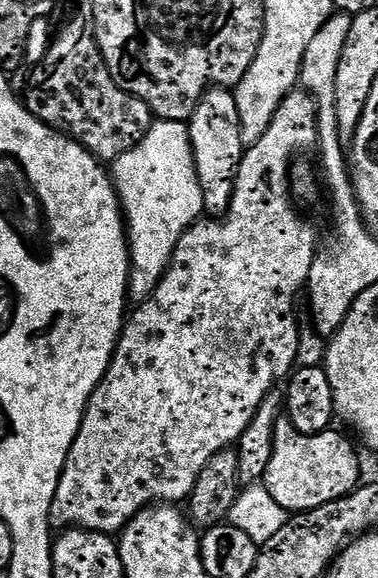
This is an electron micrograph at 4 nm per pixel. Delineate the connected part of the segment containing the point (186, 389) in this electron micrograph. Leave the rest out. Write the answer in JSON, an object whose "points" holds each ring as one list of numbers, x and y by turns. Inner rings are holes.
{"points":[[280,113,272,117,272,125,268,125,264,137,260,137,260,141,243,150,236,173,236,193,232,193,230,212,221,217,203,217,184,232,176,245,166,276,160,280,150,298,135,306,138,308,135,311,133,308,132,314,127,318,126,325,122,328,122,336,118,338,118,348,114,350,114,360,110,362,102,384,92,393,78,436,66,458,50,510,50,522,55,528,118,533,142,511,159,501,166,505,178,505,181,504,181,499,182,502,189,500,196,485,196,477,200,477,200,469,204,469,204,465,208,465,208,461,212,461,216,453,233,448,237,444,260,409,264,397,268,397,268,393,275,390,295,370,299,362,298,290,301,292,305,288,312,265,320,254,320,248,317,229,298,212,299,204,292,190,292,164,296,159,294,155,302,155,305,151,313,152,317,148,318,126,312,113,286,114]]}

